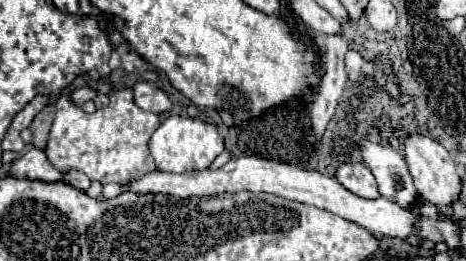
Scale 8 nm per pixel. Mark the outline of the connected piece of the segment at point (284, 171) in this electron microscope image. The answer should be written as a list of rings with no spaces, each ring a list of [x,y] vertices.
[[[243,155],[237,159],[229,159],[223,167],[219,169],[203,169],[203,171],[191,171],[191,173],[147,173],[143,179],[129,183],[123,187],[123,191],[135,191],[135,193],[167,193],[173,195],[175,199],[187,199],[187,197],[205,197],[205,195],[219,195],[219,193],[237,193],[237,191],[253,191],[253,193],[273,193],[281,195],[291,201],[301,201],[315,205],[319,209],[331,211],[347,221],[353,221],[365,229],[369,229],[373,235],[391,235],[391,237],[409,237],[417,235],[415,229],[415,219],[409,211],[399,207],[397,203],[391,203],[389,199],[377,197],[377,199],[363,199],[357,197],[355,193],[347,191],[337,179],[327,177],[319,171],[309,171],[299,165],[289,165],[281,161],[269,161],[263,157],[255,155]]]

